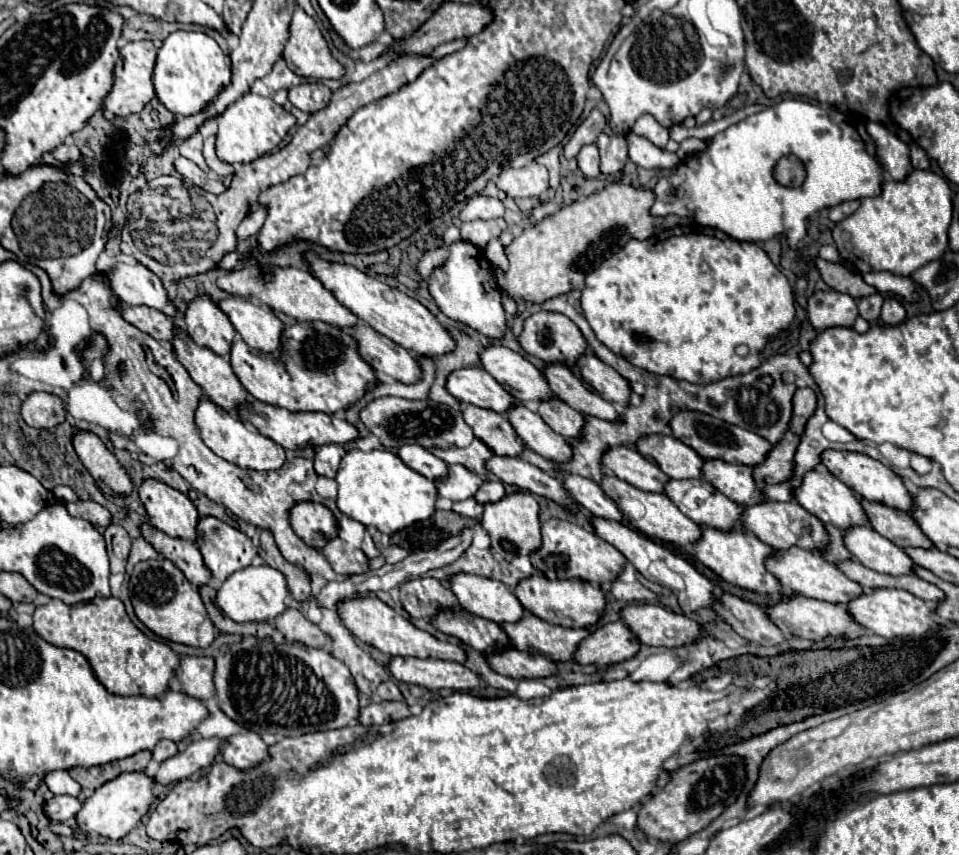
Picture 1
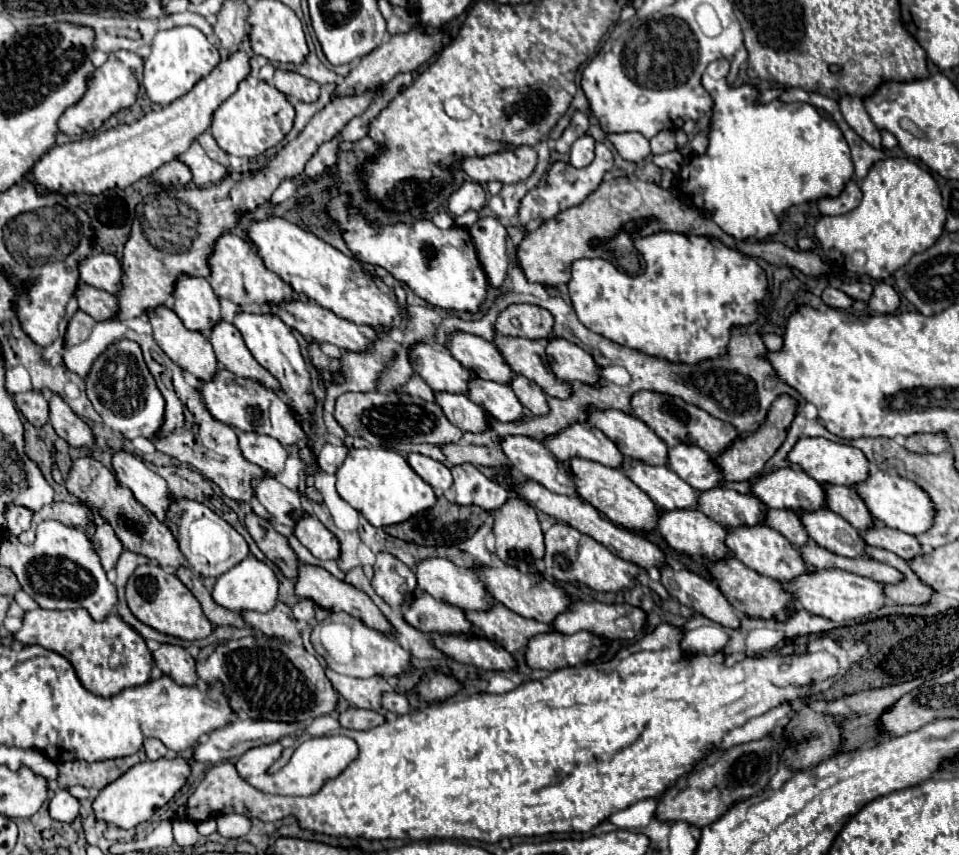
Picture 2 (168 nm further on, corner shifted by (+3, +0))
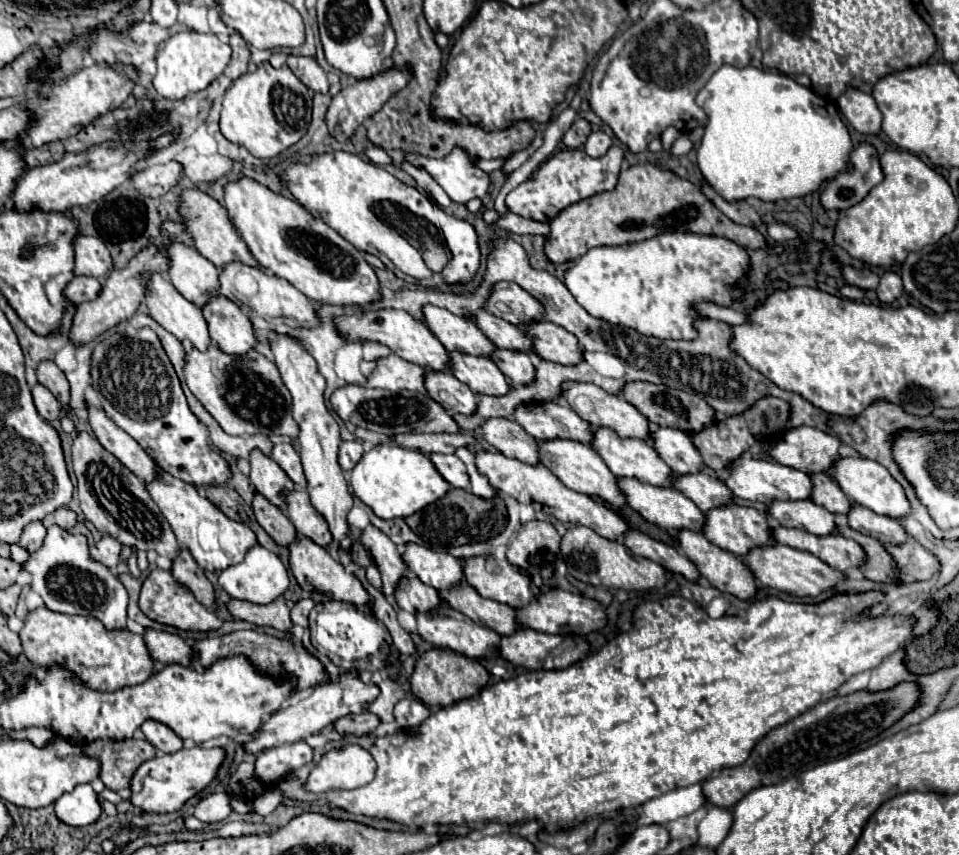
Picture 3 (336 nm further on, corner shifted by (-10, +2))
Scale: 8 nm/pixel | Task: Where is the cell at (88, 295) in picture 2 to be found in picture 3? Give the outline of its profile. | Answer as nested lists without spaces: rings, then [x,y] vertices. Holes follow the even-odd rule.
[[[78,275],[64,289],[64,295],[66,295],[68,301],[72,301],[74,305],[78,305],[82,301],[94,301],[94,297],[98,297],[100,291],[102,291],[102,283],[98,279]]]

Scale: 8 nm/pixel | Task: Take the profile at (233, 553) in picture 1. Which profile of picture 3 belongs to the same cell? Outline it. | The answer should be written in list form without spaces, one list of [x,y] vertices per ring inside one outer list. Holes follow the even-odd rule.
[[[162,471],[162,475],[154,483],[146,485],[146,489],[160,507],[162,515],[168,519],[180,547],[190,549],[196,563],[206,571],[220,573],[222,569],[236,565],[246,555],[246,549],[252,549],[258,543],[254,531],[248,525],[232,521],[208,497],[200,495],[194,485],[180,481],[170,473]]]

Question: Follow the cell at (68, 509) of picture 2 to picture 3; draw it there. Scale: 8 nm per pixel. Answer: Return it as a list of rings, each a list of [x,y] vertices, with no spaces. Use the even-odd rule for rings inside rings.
[[[68,507],[56,509],[56,511],[52,513],[52,521],[50,521],[50,523],[56,523],[56,525],[60,525],[62,529],[72,531],[72,527],[76,525],[76,513],[74,513],[72,509],[68,509]]]

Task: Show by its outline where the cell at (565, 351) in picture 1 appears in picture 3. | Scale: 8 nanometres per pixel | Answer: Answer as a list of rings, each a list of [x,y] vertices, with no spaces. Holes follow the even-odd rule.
[[[506,281],[494,285],[494,293],[488,299],[486,309],[518,327],[528,327],[544,317],[544,305],[536,297],[530,297],[530,293],[526,293],[520,285]]]

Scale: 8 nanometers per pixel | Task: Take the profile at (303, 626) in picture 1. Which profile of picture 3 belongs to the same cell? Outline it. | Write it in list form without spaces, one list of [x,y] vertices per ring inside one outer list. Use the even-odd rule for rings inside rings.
[[[280,597],[268,605],[256,605],[256,603],[232,599],[228,605],[228,611],[236,619],[242,619],[242,621],[248,621],[254,625],[268,625],[268,627],[274,627],[274,629],[286,633],[292,629],[292,621],[290,621],[292,607],[294,607],[294,603],[284,597]]]

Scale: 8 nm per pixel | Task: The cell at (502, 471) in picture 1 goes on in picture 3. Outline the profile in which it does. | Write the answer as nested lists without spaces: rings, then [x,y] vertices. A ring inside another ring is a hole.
[[[404,433],[404,435],[396,435],[394,441],[402,447],[414,447],[420,449],[422,453],[430,455],[430,453],[454,453],[458,447],[474,447],[476,439],[468,433],[458,433],[458,435],[448,435],[448,433],[440,433],[440,435],[426,435],[426,433]]]

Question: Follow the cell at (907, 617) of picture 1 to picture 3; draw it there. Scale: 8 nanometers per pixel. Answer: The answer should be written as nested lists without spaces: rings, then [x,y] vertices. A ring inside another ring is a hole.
[[[774,545],[774,547],[760,547],[748,553],[746,565],[752,569],[756,579],[764,587],[778,589],[792,597],[818,597],[820,593],[826,593],[834,589],[840,581],[846,579],[846,575],[838,569],[830,569],[822,559],[814,557],[812,553],[792,549],[788,545]]]

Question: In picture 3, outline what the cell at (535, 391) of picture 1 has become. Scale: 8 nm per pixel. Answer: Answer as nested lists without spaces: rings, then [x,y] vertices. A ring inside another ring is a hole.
[[[426,305],[424,323],[448,351],[470,353],[474,357],[494,355],[494,343],[470,319],[452,315],[450,311],[440,307]]]

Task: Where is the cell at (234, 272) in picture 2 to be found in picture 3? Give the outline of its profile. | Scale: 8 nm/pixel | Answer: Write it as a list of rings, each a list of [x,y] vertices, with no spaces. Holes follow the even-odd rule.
[[[198,189],[184,191],[180,213],[188,225],[188,233],[192,235],[194,245],[200,251],[200,255],[204,255],[218,269],[224,269],[228,263],[240,261],[240,263],[256,267],[260,271],[268,271],[262,265],[258,265],[258,261],[254,261],[254,255],[250,253],[250,249],[246,249],[246,243],[242,241],[242,237],[238,237],[238,229],[234,229],[234,225],[230,225],[230,219],[226,217],[226,209],[216,199],[212,199],[210,195],[206,195]]]

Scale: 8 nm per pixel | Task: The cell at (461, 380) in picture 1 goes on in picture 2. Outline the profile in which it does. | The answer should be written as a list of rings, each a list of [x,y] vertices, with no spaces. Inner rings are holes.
[[[417,343],[411,349],[411,367],[435,391],[467,393],[465,383],[473,377],[473,373],[465,371],[443,345]]]

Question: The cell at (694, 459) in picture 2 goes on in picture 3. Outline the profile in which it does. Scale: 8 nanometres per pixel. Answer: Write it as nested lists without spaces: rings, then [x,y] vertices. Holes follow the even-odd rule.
[[[654,427],[652,441],[658,455],[670,465],[674,473],[690,475],[704,469],[702,455],[698,453],[698,449],[694,449],[688,433],[670,427]]]

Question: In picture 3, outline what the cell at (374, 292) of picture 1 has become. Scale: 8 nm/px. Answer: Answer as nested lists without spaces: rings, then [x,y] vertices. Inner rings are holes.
[[[248,177],[228,183],[224,199],[230,221],[240,231],[256,261],[274,275],[290,281],[308,299],[320,305],[366,307],[382,297],[380,281],[364,255],[300,203],[270,191]]]

